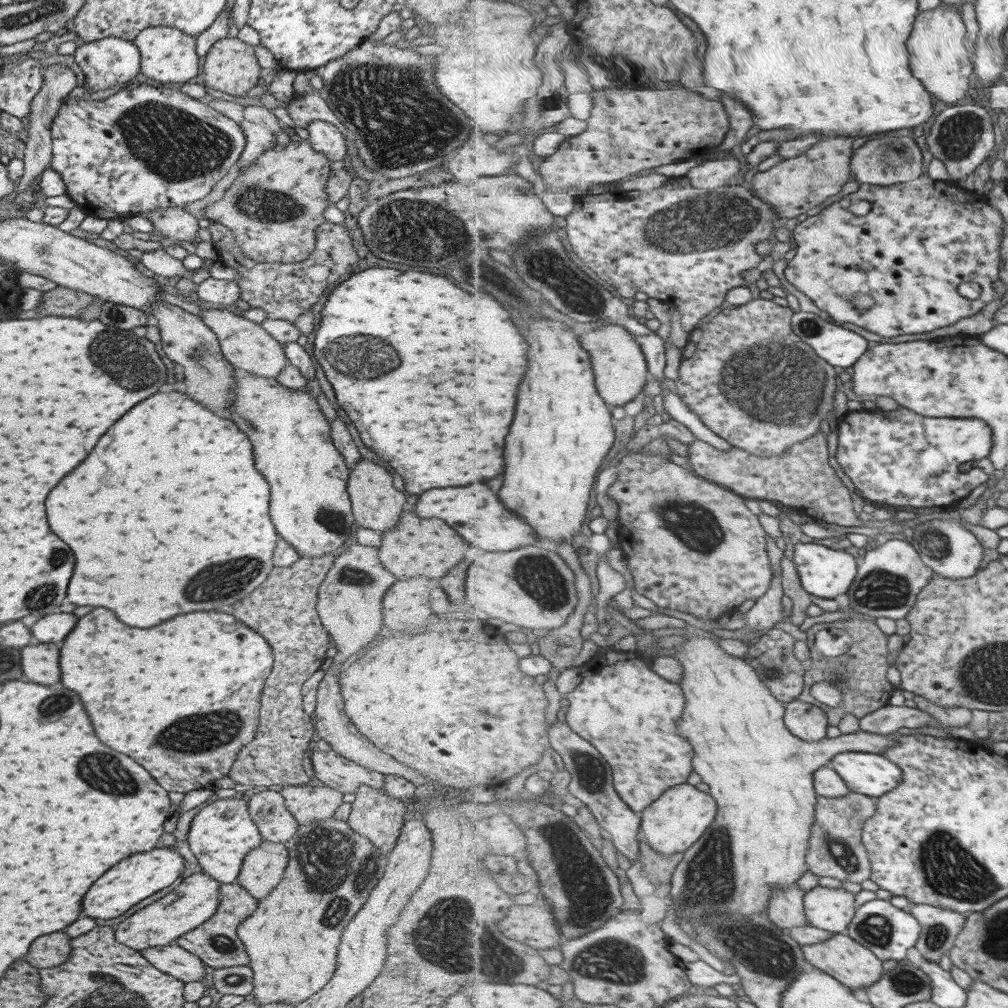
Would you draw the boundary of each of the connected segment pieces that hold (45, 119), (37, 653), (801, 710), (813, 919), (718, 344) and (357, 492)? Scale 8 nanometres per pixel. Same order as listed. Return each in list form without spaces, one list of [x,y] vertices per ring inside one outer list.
[[[54,64],[48,65],[43,68],[42,71],[42,85],[36,95],[33,96],[29,103],[29,112],[27,116],[27,140],[23,143],[23,173],[15,181],[14,191],[16,193],[25,192],[27,187],[32,184],[36,177],[39,177],[41,172],[48,168],[50,158],[52,157],[51,152],[51,139],[49,125],[51,119],[55,116],[59,105],[65,100],[67,94],[75,88],[75,75],[71,71],[71,67]]]
[[[35,644],[25,646],[19,654],[21,672],[37,684],[53,684],[59,680],[57,666],[57,646],[55,644]]]
[[[794,700],[785,705],[786,726],[794,736],[811,742],[825,740],[829,718],[822,705],[815,706],[801,700]]]
[[[816,886],[806,892],[805,907],[811,925],[832,933],[843,933],[853,922],[859,906],[855,894],[842,887]]]
[[[757,297],[748,304],[743,304],[733,310],[723,310],[711,321],[698,325],[689,336],[687,345],[682,350],[681,363],[679,366],[680,377],[675,382],[677,392],[684,398],[687,404],[693,404],[693,413],[697,413],[704,423],[716,432],[721,438],[728,440],[733,447],[739,447],[763,457],[777,456],[786,453],[794,444],[814,437],[823,428],[823,419],[835,408],[835,392],[839,392],[839,367],[833,368],[819,353],[801,340],[795,332],[792,318],[795,316],[795,308],[779,306],[772,299]]]
[[[361,458],[357,464],[353,465],[352,470],[348,471],[346,491],[354,522],[357,526],[371,528],[371,530],[377,532],[385,532],[385,530],[389,530],[397,524],[405,496],[399,490],[391,488],[391,474],[383,466]]]

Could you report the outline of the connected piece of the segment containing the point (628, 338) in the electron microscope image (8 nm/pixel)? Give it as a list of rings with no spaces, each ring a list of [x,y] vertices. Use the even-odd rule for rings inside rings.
[[[605,323],[601,329],[583,333],[579,339],[583,348],[590,354],[597,389],[608,405],[625,406],[627,402],[641,397],[641,392],[651,375],[643,347],[632,332],[624,326]]]

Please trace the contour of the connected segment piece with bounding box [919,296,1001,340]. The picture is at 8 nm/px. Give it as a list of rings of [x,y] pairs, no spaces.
[[[997,296],[995,300],[989,302],[975,316],[959,319],[959,322],[955,322],[951,326],[945,326],[945,328],[939,328],[939,330],[933,330],[933,332],[919,334],[919,340],[929,340],[935,337],[938,339],[938,337],[956,335],[969,335],[974,339],[979,338],[993,327],[994,324],[992,322],[994,314],[997,312],[998,306],[1000,306],[1000,299],[1000,296]]]

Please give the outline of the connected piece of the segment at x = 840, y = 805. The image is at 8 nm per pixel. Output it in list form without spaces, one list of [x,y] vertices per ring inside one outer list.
[[[851,792],[842,798],[818,796],[815,822],[807,853],[807,863],[817,876],[829,876],[835,880],[860,883],[871,879],[870,856],[863,844],[862,834],[866,824],[878,810],[877,797]]]

